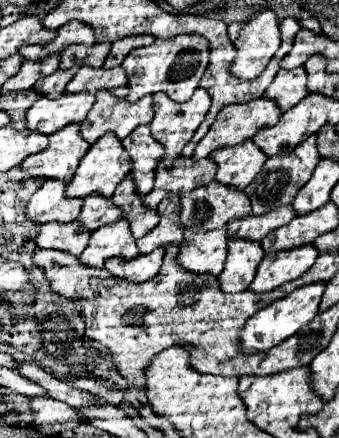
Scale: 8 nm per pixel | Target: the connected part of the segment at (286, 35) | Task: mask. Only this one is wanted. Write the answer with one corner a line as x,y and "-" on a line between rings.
284,18
284,20
282,20
282,44
280,44
278,52
272,56
270,68
272,68
276,62
280,62
280,58
292,48
292,40
294,40
294,36
296,36
298,30
300,30
300,24
298,24
296,18

